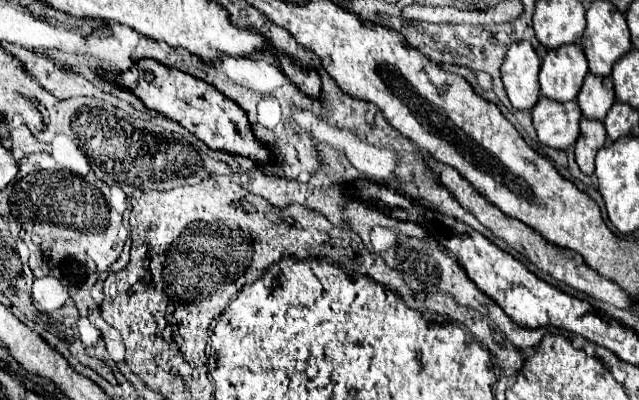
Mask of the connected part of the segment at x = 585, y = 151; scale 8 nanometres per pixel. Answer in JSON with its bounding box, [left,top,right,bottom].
[575,120,607,174]

